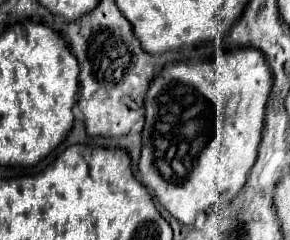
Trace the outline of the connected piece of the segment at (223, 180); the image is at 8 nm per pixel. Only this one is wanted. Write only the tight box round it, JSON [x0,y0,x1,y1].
[140,48,272,224]

